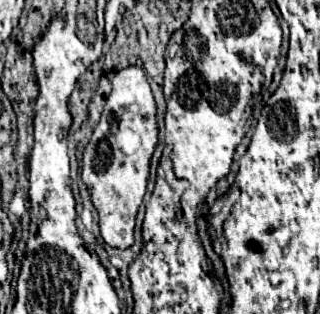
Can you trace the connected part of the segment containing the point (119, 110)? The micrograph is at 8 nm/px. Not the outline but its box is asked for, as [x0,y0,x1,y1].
[83,67,157,249]

